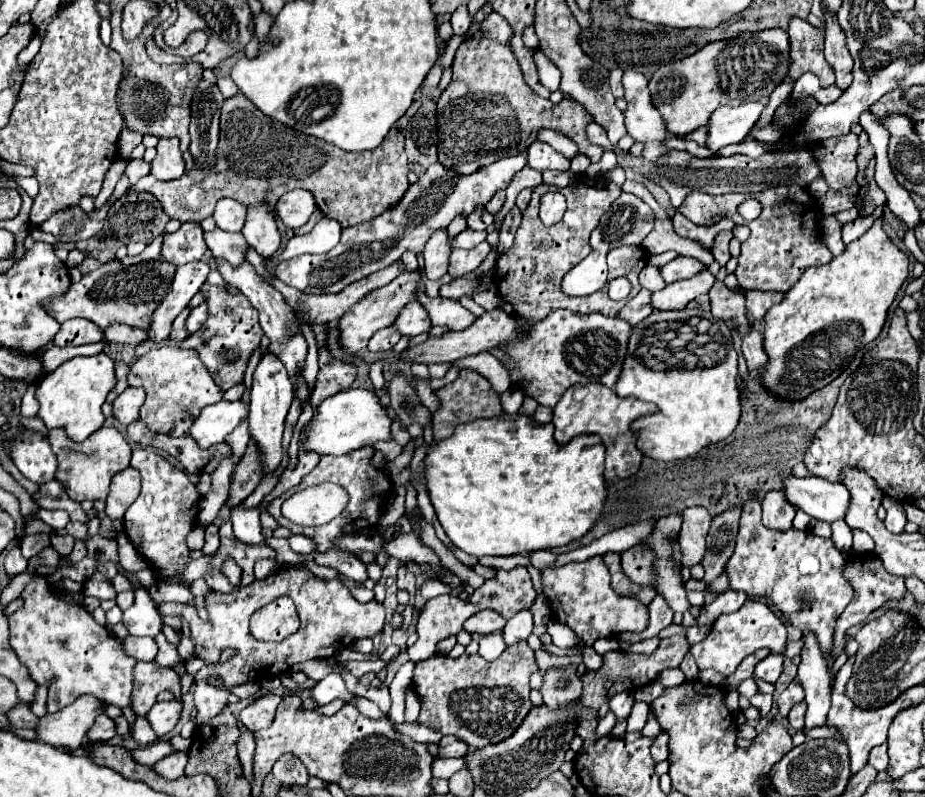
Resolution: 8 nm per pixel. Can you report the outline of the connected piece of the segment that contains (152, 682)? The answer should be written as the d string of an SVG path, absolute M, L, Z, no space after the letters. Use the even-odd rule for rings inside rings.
M155 661L137 663L133 679L133 711L145 715L161 691L171 691L175 697L181 691L181 677L171 667L161 667Z

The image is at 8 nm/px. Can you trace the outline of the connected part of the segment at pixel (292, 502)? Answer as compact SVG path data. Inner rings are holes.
M329 483L297 491L283 503L287 519L299 525L323 525L345 509L345 493Z

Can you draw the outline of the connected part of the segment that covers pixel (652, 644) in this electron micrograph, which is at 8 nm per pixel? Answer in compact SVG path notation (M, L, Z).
M655 636L650 639L646 639L641 642L637 642L633 645L629 645L623 642L622 640L620 640L619 638L617 638L616 640L620 645L620 647L627 653L645 653L648 655L653 653L657 649L660 643L660 639L658 636Z

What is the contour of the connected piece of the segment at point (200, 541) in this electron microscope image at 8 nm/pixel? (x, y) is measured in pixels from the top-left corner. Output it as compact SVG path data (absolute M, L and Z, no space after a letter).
M193 527L187 535L187 545L189 549L203 549L205 545L205 531L201 527Z

